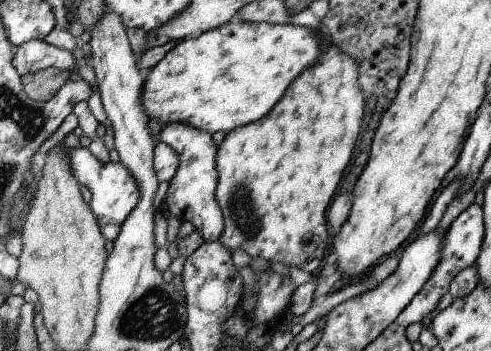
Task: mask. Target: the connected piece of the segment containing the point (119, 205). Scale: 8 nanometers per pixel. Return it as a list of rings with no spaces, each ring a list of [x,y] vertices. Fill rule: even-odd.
[[[79,146],[68,149],[67,157],[72,165],[72,172],[81,185],[89,188],[92,200],[89,205],[98,221],[102,236],[105,240],[113,242],[118,238],[122,225],[128,215],[135,209],[141,197],[136,179],[129,173],[128,168],[122,163],[101,163],[92,155],[88,147]]]

